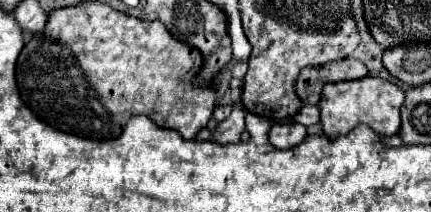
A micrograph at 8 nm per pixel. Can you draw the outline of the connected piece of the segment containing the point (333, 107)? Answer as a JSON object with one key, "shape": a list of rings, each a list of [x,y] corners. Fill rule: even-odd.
{"shape":[[[365,76],[361,80],[351,80],[351,82],[329,82],[323,88],[323,96],[319,102],[325,136],[335,140],[341,134],[349,134],[355,126],[363,122],[367,122],[381,136],[393,136],[399,132],[401,126],[399,108],[403,106],[403,100],[405,92],[399,86],[375,76]]]}

